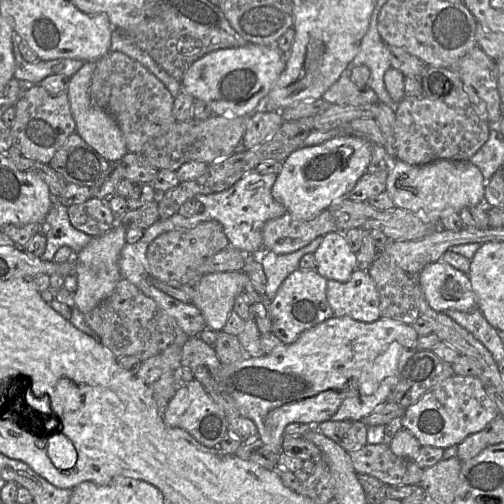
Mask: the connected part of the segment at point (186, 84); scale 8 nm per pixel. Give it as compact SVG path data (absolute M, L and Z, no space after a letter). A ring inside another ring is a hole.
M248 43L243 47L225 48L210 52L196 60L184 74L180 84L183 90L196 100L208 104L214 115L228 119L250 115L262 105L262 100L268 95L273 85L286 66L287 53L277 46L264 46Z

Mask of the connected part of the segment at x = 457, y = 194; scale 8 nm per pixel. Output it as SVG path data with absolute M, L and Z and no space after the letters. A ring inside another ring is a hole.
M390 159L386 191L395 207L406 209L425 223L440 223L440 215L447 208L459 212L464 207L484 202L485 179L479 168L469 160L435 160L424 165L408 165L398 159Z

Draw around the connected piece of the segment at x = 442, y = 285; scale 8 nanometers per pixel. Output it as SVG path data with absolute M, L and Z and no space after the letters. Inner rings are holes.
M446 262L430 263L416 277L428 304L438 312L468 312L477 307L468 275Z

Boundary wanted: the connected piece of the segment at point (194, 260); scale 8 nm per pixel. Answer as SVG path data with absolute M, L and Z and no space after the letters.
M214 220L199 223L193 228L180 228L163 233L147 249L151 277L169 285L195 285L202 277L199 276L201 264L229 245L222 225Z

